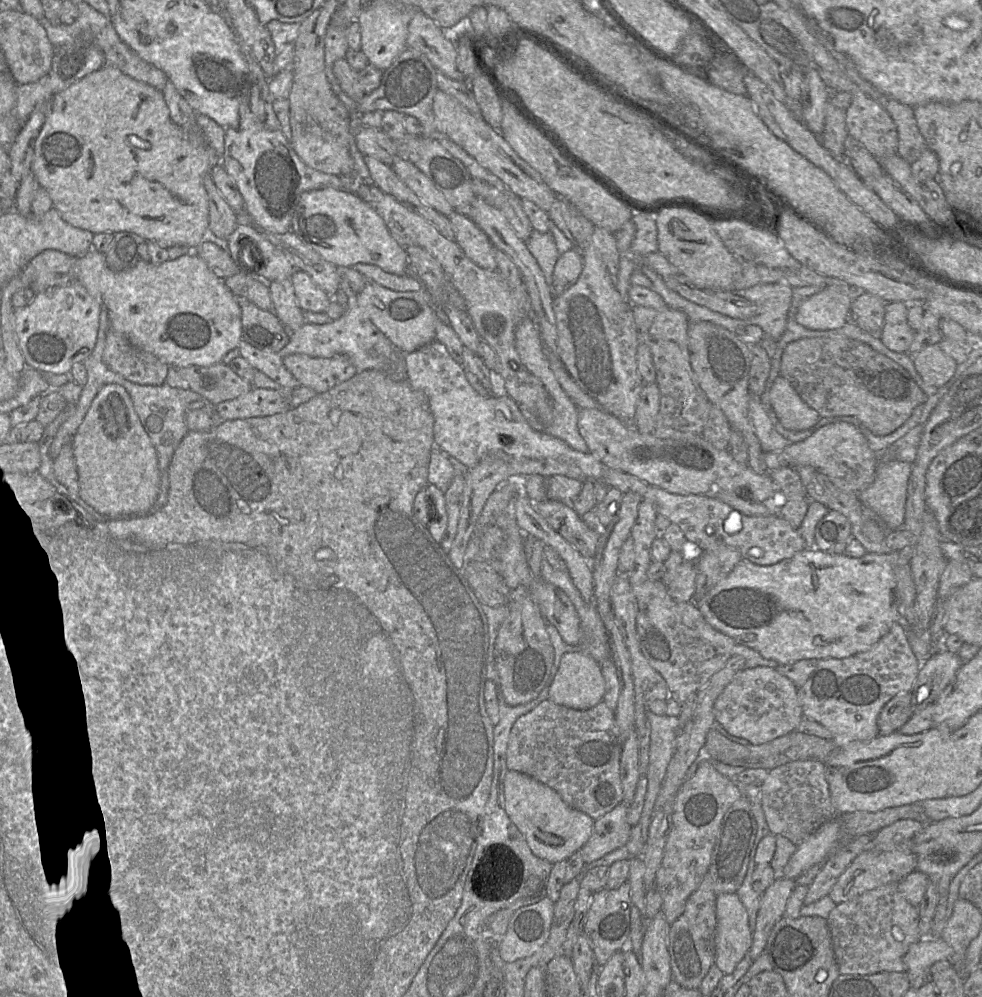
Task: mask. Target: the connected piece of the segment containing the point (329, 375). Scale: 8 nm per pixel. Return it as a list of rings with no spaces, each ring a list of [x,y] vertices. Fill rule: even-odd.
[[[291,354],[283,357],[283,364],[301,386],[311,388],[317,393],[328,391],[357,372],[345,354],[330,358]]]

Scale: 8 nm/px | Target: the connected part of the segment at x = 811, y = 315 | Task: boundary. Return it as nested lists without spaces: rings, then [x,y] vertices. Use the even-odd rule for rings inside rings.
[[[831,277],[825,278],[825,285],[801,303],[795,315],[798,324],[824,331],[841,328],[848,321],[855,290]]]

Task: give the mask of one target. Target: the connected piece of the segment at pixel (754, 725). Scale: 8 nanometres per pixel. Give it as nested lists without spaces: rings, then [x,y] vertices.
[[[755,667],[737,673],[716,699],[714,715],[716,722],[721,724],[728,733],[743,738],[752,745],[767,743],[797,730],[804,717],[798,698],[798,688],[789,678],[770,667]]]

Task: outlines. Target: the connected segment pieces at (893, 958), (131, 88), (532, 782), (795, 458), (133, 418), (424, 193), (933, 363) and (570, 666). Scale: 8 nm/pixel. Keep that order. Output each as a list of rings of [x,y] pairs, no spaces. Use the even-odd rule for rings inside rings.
[[[890,883],[867,891],[836,905],[830,912],[827,923],[840,975],[872,975],[905,971],[904,956],[909,947],[921,939],[920,916],[918,908],[904,898],[898,885],[899,883]]]
[[[104,65],[53,96],[49,113],[35,142],[31,172],[39,186],[50,195],[53,207],[66,222],[74,227],[88,230],[93,234],[132,232],[146,241],[156,242],[166,248],[181,245],[195,249],[209,236],[209,205],[204,179],[207,175],[211,175],[214,166],[222,164],[221,159],[205,144],[201,131],[188,133],[172,121],[163,91],[131,78],[116,67]]]
[[[508,770],[504,796],[507,815],[523,834],[533,854],[552,864],[570,858],[592,834],[592,817],[569,806],[557,791],[527,774]]]
[[[835,422],[820,427],[806,440],[790,444],[780,452],[764,452],[763,461],[769,471],[786,466],[794,469],[800,466],[812,466],[826,475],[840,490],[859,494],[874,481],[878,454],[871,450],[866,437],[858,427],[847,422]]]
[[[111,383],[98,391],[72,438],[72,447],[83,499],[78,518],[83,525],[136,516],[153,507],[160,490],[157,453],[124,387]]]
[[[395,156],[390,167],[424,204],[446,216],[455,212],[444,194],[413,163]]]
[[[930,345],[913,355],[914,365],[926,385],[940,389],[954,377],[957,363],[938,346]]]
[[[566,652],[550,686],[548,699],[577,710],[587,710],[603,700],[605,680],[601,664],[583,652]]]

